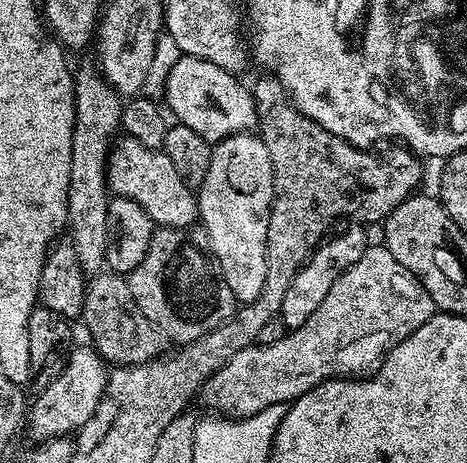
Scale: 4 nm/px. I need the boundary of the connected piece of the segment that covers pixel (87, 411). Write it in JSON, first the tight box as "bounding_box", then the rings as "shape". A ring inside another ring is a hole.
{"bounding_box":[27,347,107,439],"shape":[[[92,347],[74,348],[65,358],[61,372],[44,386],[45,389],[37,397],[37,402],[27,409],[27,429],[37,439],[52,439],[76,434],[77,430],[91,419],[95,407],[99,407],[99,399],[105,394],[105,378],[107,362]]]}

